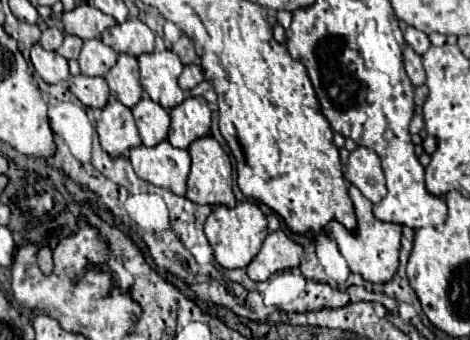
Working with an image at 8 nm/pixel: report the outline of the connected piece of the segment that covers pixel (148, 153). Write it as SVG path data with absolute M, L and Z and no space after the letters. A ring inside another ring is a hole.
M165 140L153 148L131 148L129 160L141 180L159 188L169 188L177 196L185 196L191 164L187 150L173 148Z

